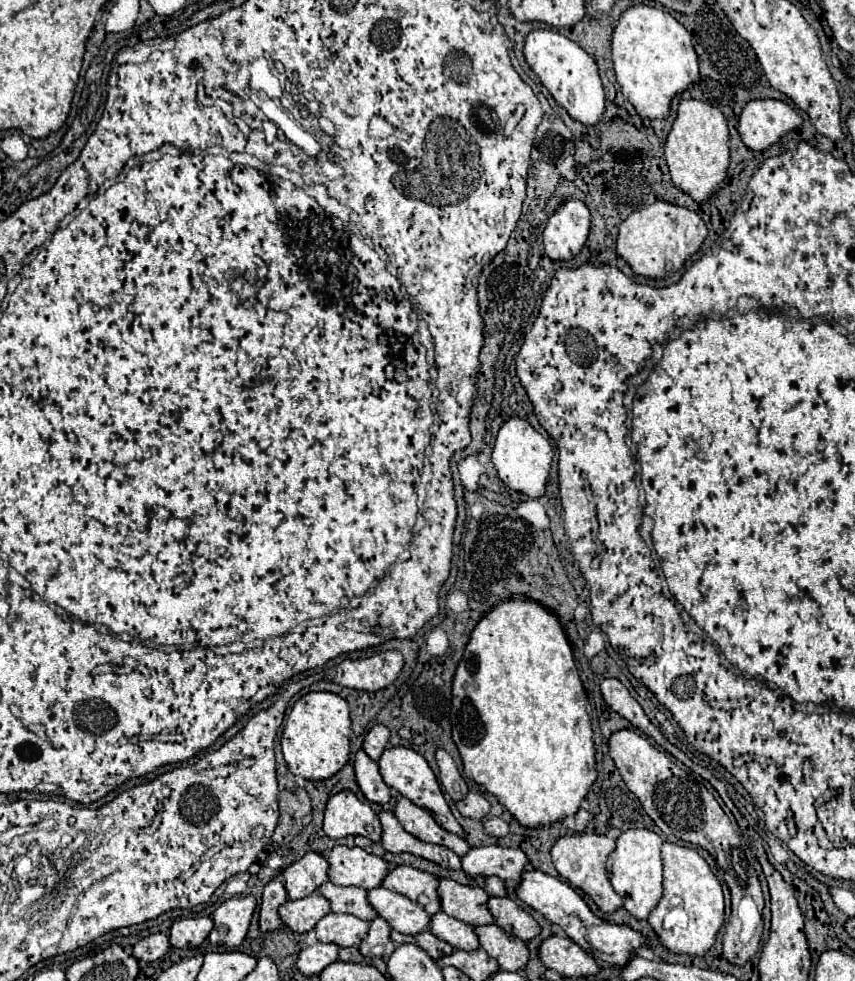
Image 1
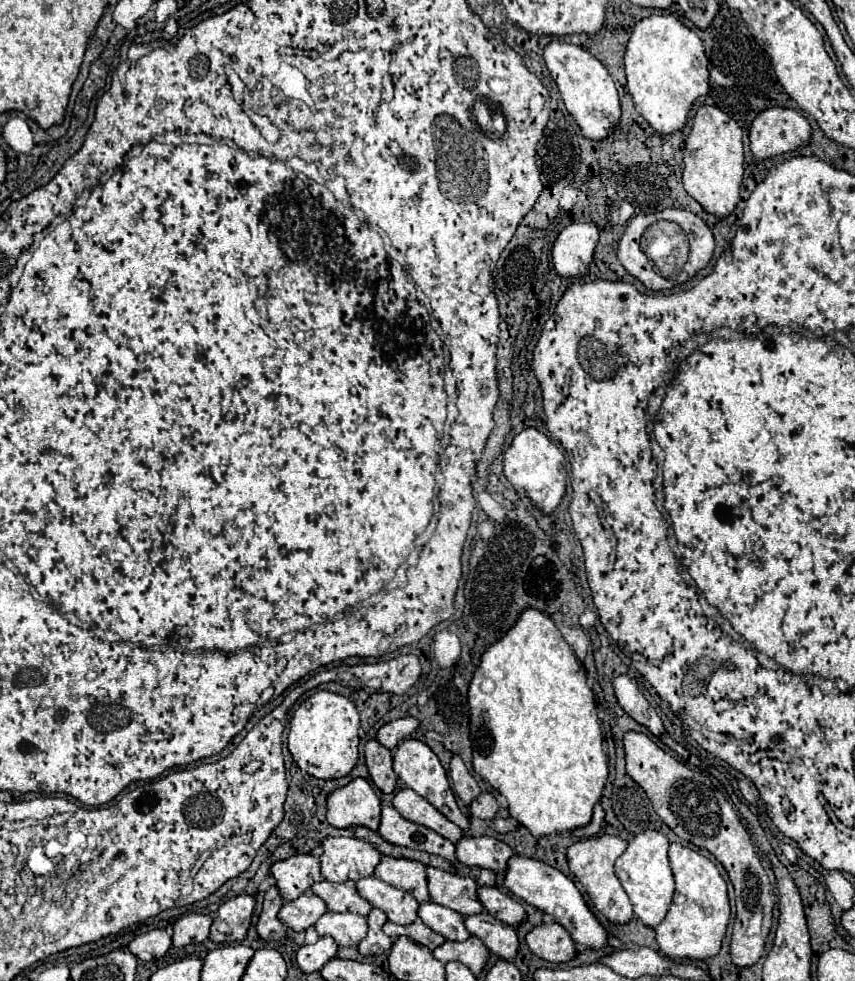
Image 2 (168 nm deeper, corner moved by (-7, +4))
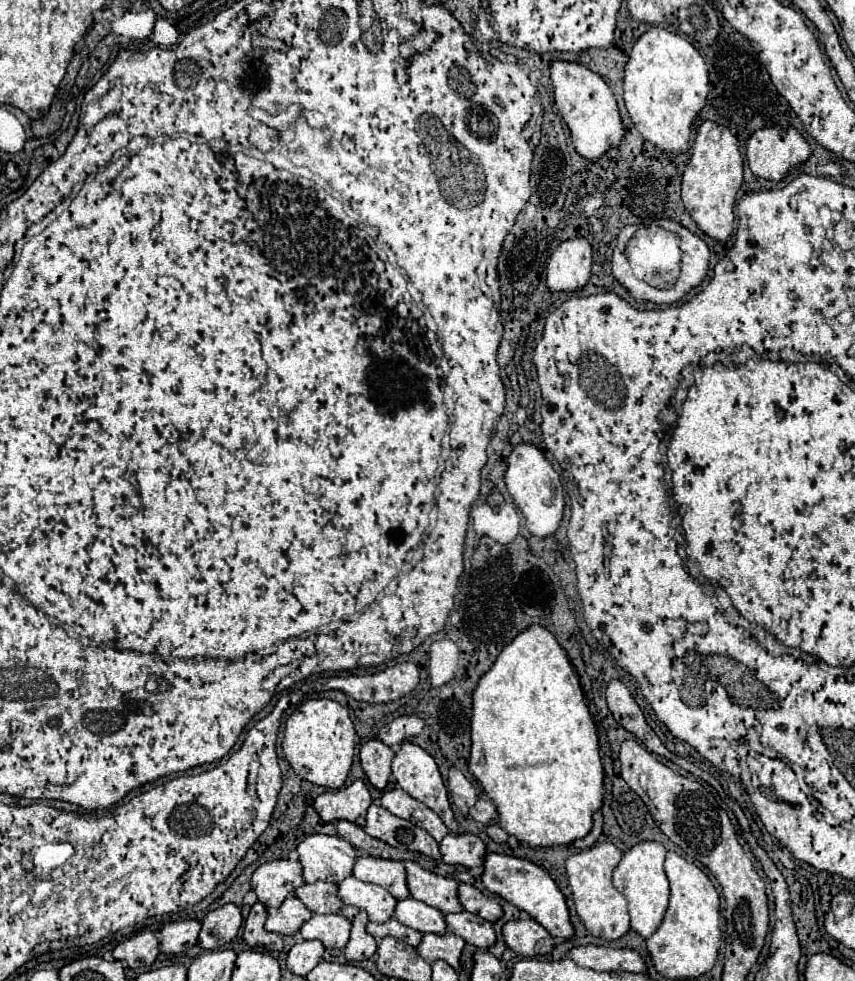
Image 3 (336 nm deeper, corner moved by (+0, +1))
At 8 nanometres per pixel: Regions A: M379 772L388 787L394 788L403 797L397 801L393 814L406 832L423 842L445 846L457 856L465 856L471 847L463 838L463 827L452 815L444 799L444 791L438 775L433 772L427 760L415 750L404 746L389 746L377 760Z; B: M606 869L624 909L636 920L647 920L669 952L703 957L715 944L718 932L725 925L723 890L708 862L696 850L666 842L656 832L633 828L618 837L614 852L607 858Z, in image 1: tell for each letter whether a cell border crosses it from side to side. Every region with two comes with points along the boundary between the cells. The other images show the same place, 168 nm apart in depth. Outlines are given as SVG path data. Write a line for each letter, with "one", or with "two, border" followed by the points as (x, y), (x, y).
A: two, border (403, 797), (407, 797), (419, 807), (423, 807), (441, 827), (462, 835)
B: two, border (665, 841), (660, 846), (662, 895), (648, 914), (647, 919)

